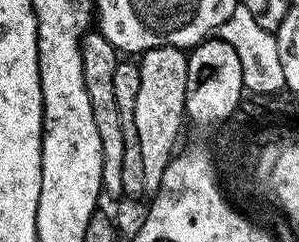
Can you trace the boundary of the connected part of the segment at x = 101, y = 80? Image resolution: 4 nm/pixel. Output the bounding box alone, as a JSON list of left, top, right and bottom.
[82,30,124,197]

